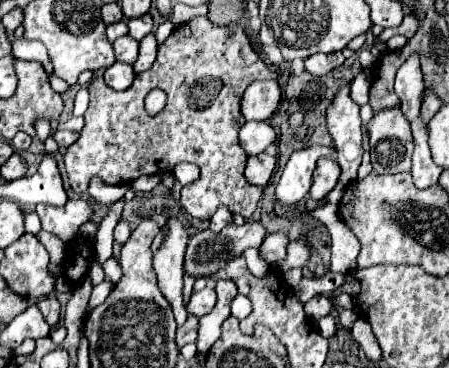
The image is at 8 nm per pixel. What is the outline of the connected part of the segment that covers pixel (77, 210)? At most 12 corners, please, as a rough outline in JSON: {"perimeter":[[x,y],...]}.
{"perimeter":[[93,200],[37,204],[43,230],[63,242],[93,218]]}

